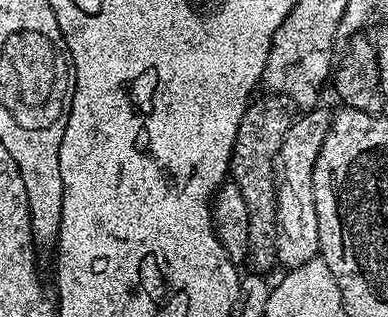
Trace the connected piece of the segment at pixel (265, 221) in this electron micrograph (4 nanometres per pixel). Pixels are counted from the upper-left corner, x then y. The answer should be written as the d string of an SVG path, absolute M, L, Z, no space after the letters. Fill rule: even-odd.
M269 97L266 103L250 102L249 108L243 113L239 133L235 135L235 145L229 162L231 182L239 185L239 193L243 193L243 201L247 201L251 221L247 263L257 273L269 273L272 267L278 266L275 161L291 122L288 110L290 108L277 97Z

